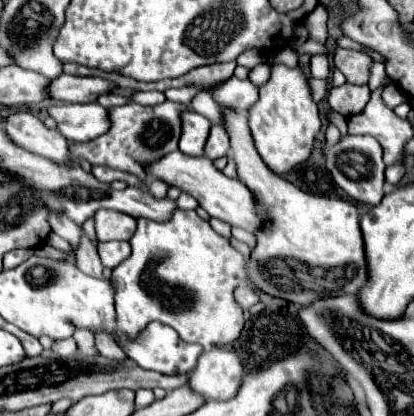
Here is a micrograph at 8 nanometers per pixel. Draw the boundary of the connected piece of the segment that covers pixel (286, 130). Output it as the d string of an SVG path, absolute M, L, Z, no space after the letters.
M282 63L270 65L270 79L258 87L260 99L248 111L248 125L254 145L264 163L278 175L292 171L298 163L310 157L316 133L320 131L318 107L312 101L308 77L300 67L286 67Z

